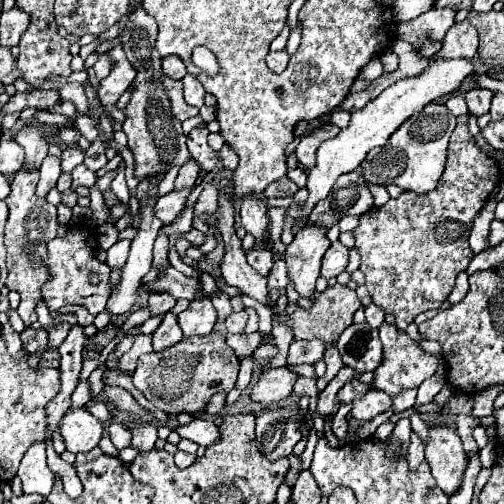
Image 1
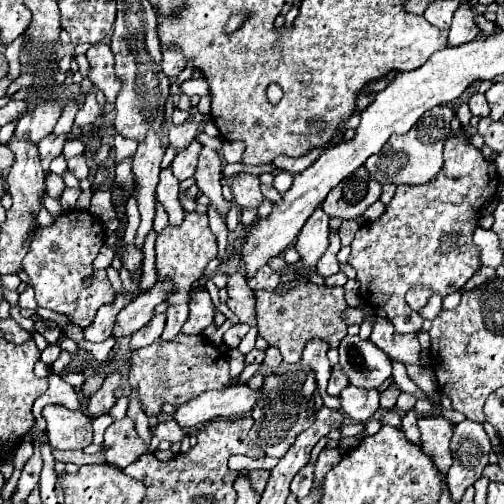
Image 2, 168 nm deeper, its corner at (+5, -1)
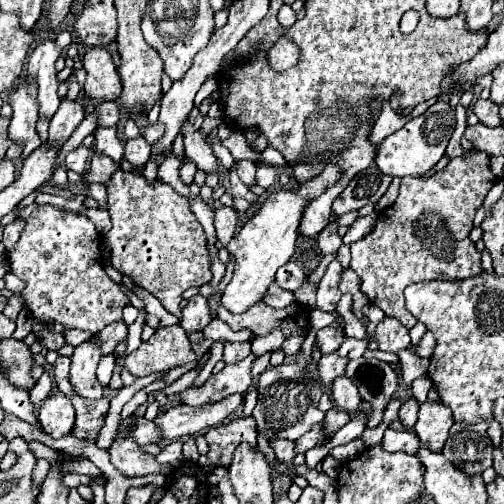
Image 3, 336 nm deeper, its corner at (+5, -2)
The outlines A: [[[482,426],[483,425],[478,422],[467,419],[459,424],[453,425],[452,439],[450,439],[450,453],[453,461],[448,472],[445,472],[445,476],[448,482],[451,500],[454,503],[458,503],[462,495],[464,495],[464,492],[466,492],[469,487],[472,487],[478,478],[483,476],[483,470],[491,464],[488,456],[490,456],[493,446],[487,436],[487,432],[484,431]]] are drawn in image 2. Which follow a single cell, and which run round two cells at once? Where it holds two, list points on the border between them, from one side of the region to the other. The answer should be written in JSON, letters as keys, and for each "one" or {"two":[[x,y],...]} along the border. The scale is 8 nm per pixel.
{"A":"one"}

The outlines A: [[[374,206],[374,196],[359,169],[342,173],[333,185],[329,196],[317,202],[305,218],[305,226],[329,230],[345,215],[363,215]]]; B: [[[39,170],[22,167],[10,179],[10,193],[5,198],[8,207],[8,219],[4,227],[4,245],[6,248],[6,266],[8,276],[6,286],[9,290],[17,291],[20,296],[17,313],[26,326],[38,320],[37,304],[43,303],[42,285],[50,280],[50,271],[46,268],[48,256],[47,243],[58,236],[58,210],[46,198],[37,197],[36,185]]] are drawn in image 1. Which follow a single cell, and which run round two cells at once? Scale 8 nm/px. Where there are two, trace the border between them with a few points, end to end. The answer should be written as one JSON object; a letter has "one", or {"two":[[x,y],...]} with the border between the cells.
{"A":"one","B":"one"}

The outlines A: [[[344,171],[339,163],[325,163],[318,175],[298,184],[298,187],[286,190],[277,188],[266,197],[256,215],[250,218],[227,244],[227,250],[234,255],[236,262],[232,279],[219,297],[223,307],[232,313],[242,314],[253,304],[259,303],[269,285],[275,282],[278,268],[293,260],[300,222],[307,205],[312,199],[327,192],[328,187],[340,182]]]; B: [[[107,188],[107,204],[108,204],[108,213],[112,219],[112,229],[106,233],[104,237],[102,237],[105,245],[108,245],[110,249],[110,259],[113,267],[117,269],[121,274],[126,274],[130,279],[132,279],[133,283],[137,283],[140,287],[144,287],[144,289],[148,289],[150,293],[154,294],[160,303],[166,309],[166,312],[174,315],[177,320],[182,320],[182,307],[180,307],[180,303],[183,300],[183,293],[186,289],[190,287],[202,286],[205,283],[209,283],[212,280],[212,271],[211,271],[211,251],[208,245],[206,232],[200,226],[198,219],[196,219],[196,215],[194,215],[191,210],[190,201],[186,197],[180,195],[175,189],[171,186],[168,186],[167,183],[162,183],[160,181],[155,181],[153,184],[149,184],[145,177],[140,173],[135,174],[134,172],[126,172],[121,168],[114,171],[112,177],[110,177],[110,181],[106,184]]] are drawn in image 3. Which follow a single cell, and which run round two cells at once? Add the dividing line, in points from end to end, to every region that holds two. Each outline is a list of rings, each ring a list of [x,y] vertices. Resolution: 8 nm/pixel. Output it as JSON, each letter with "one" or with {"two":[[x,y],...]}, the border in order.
{"A":"one","B":"one"}

